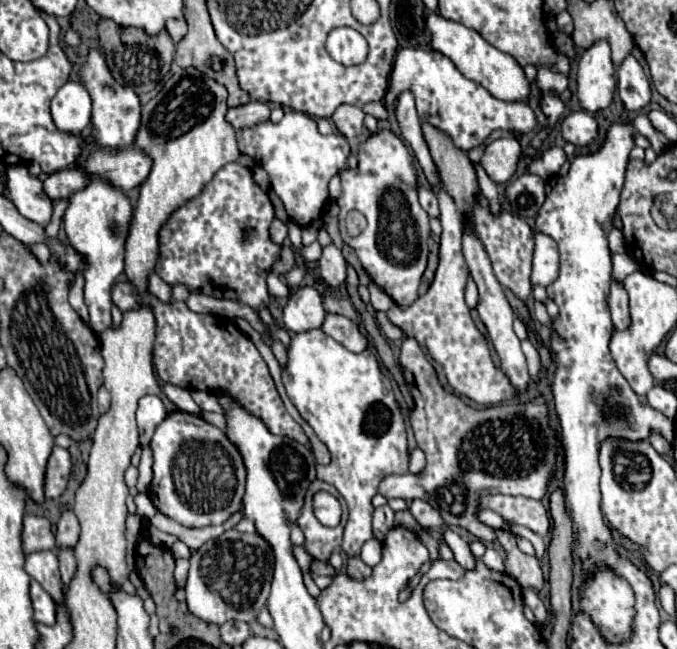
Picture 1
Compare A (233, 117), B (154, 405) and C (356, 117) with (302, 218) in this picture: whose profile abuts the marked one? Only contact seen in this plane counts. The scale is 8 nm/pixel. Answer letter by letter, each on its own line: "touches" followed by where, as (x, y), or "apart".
A: touches (252, 126)
B: apart
C: touches (342, 134)

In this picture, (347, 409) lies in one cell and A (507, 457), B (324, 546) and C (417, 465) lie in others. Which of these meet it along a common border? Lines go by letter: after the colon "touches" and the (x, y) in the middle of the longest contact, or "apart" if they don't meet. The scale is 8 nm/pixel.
A: touches (387, 475)
B: touches (346, 508)
C: touches (408, 462)

